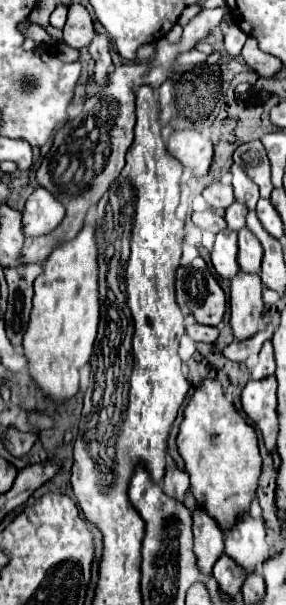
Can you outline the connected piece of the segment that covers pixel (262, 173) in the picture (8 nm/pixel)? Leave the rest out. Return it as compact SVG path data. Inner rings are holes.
M248 141L234 151L234 163L244 167L248 177L260 187L260 197L270 197L270 163L260 141Z

